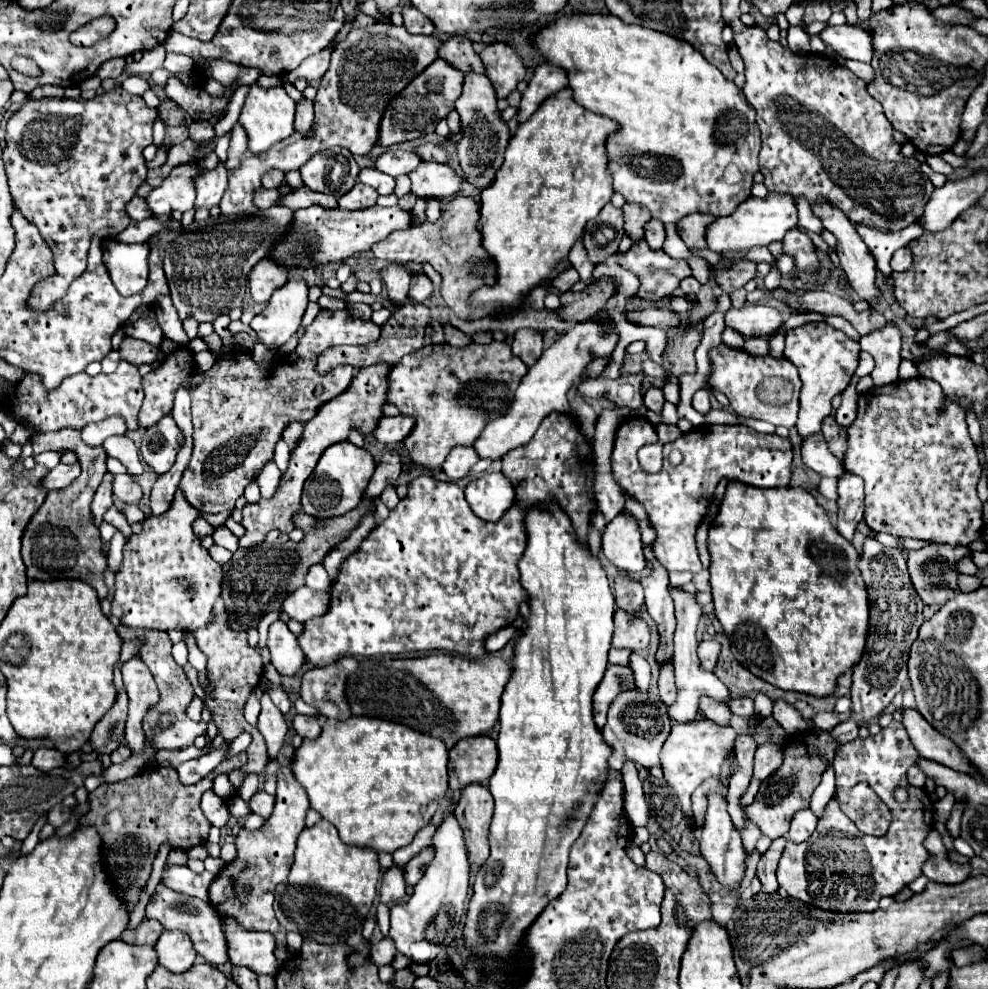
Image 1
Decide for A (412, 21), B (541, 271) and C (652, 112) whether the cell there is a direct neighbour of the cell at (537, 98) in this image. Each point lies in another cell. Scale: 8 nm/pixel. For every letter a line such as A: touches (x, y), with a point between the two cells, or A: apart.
A: apart
B: touches (542, 102)
C: touches (560, 68)

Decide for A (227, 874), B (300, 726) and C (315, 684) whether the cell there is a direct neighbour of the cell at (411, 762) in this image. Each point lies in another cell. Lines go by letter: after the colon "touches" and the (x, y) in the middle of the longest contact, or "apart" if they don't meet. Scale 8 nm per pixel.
A: touches (300, 784)
B: touches (318, 735)
C: touches (337, 720)

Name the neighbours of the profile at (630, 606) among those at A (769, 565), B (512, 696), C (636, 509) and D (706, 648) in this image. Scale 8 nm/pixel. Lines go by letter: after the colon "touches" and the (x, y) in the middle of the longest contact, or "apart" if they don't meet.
A: apart
B: touches (613, 598)
C: apart
D: apart

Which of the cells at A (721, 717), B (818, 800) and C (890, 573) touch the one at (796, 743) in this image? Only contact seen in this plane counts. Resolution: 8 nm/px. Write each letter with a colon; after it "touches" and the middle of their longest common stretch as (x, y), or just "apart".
A: apart
B: touches (817, 786)
C: touches (833, 738)

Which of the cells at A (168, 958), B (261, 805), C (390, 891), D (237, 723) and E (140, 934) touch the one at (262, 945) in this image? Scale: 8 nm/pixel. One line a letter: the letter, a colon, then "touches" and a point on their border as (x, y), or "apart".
A: apart
B: apart
C: apart
D: apart
E: apart

